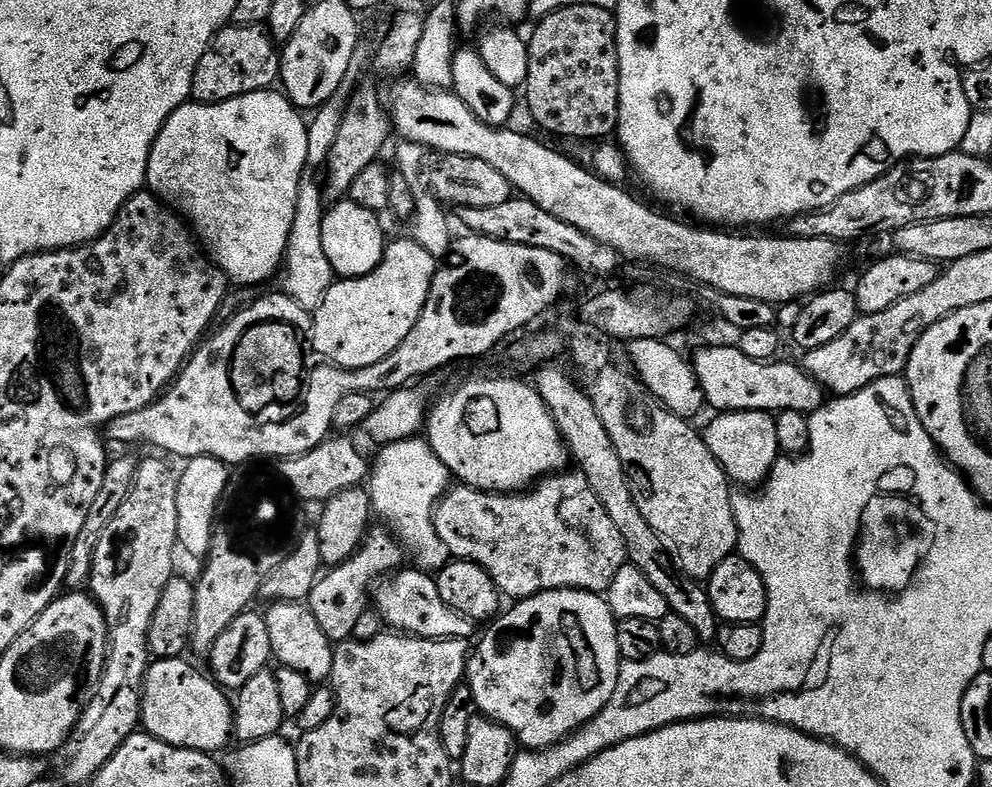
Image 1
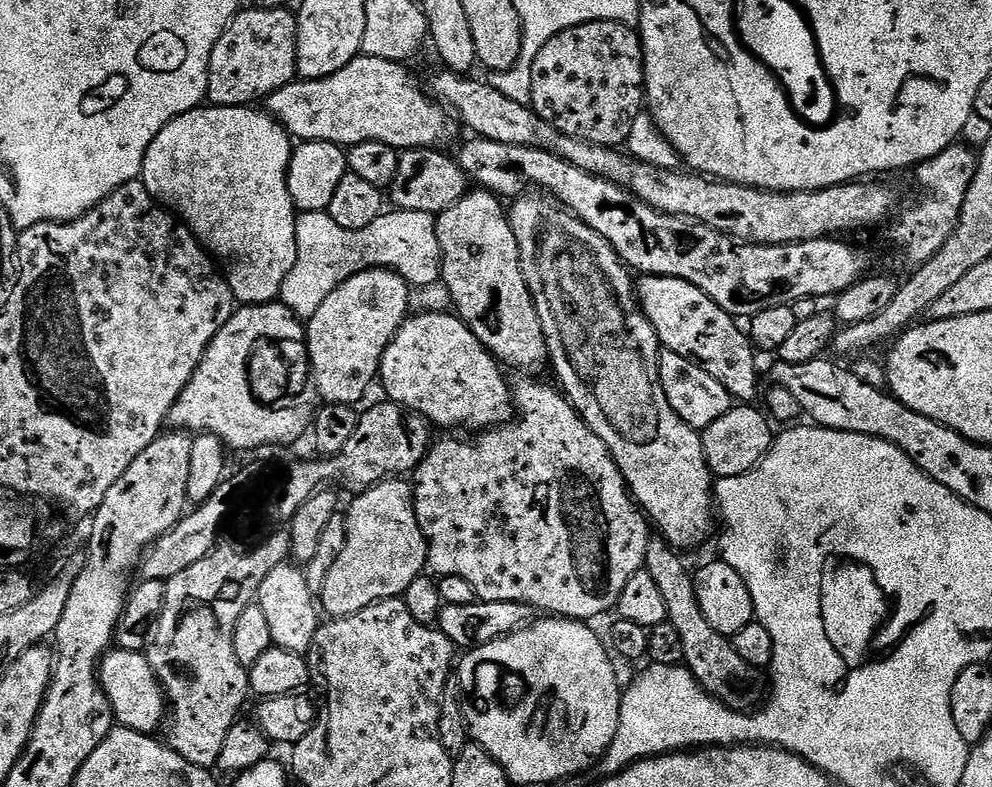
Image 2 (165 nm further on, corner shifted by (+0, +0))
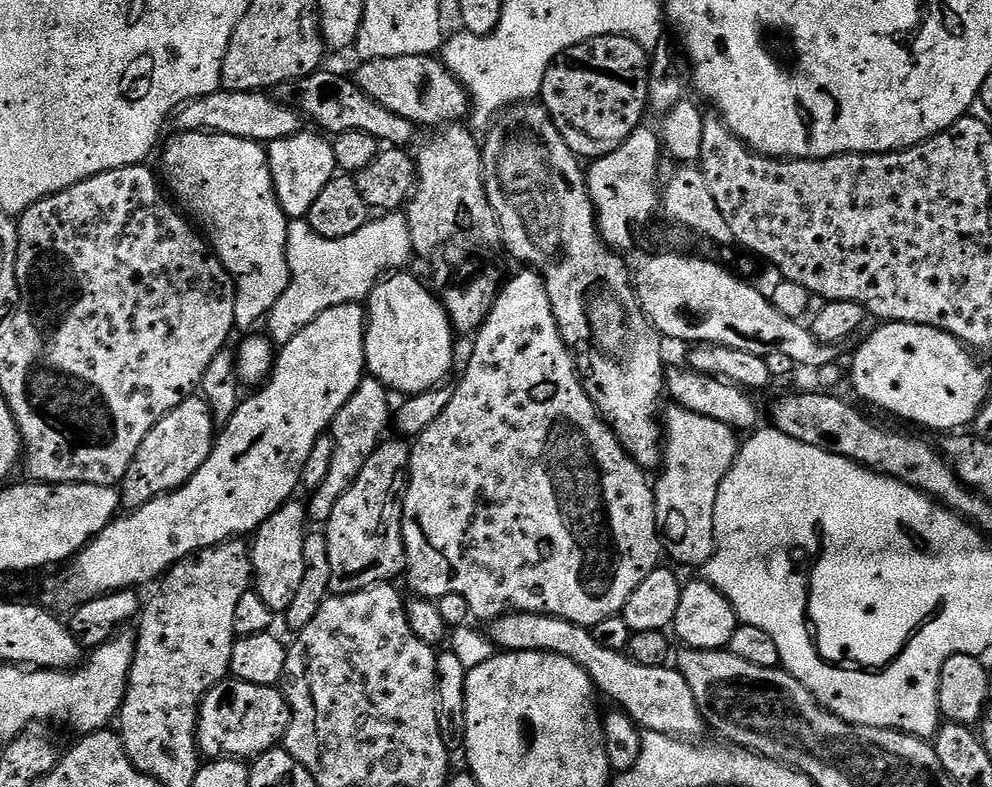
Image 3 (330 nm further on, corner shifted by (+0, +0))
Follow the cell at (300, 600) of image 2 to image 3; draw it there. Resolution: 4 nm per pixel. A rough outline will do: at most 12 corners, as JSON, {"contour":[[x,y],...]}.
{"contour":[[293,498],[254,533],[254,591],[287,613],[306,574],[306,508]]}

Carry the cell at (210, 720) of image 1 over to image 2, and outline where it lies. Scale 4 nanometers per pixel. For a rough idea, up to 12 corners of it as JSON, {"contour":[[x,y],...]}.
{"contour":[[109,651],[98,669],[115,723],[155,733],[166,697],[144,652]]}

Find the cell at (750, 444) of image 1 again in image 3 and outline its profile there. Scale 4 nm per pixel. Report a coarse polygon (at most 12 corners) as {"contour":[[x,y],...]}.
{"contour":[[679,406],[654,484],[667,559],[716,552],[714,502],[737,429]]}

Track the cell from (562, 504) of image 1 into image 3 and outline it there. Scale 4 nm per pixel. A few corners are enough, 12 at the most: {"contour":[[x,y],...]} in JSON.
{"contour":[[544,280],[411,445],[406,581],[591,630],[656,494]]}

